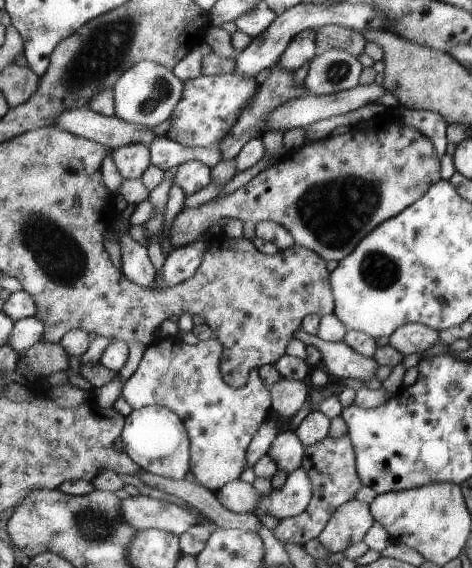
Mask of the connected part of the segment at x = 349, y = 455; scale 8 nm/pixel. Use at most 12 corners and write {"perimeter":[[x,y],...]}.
{"perimeter":[[348,433],[307,447],[302,467],[315,495],[306,511],[278,520],[282,544],[319,538],[362,486]]}

